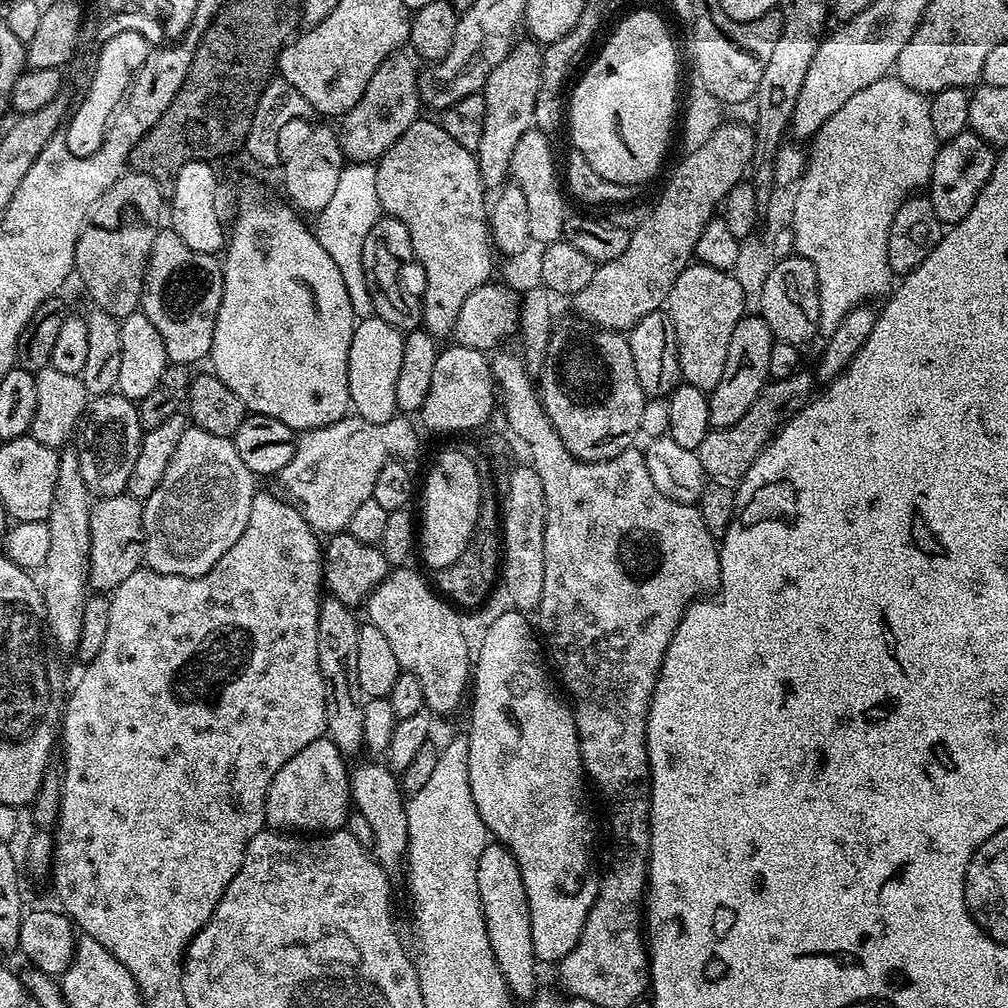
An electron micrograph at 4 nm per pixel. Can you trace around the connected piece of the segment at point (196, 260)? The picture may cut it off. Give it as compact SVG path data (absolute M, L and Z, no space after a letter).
M157 231L150 250L148 268L144 272L144 289L140 299L140 308L146 314L146 318L154 322L158 334L162 334L162 342L166 342L166 354L170 364L196 366L203 356L205 359L211 353L214 326L218 318L218 306L222 302L223 289L224 269L216 256L190 250L190 246L186 246L186 242L182 242L182 238L178 238L178 234L174 231Z

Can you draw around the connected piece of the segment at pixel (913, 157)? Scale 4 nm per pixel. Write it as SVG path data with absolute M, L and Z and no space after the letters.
M891 75L883 76L878 82L870 82L866 90L858 90L845 104L834 114L816 133L811 141L812 152L810 148L810 159L807 161L804 173L795 185L796 197L792 200L792 221L790 227L794 234L795 255L806 258L814 266L814 274L818 274L818 310L820 311L819 331L827 334L833 332L855 308L867 305L872 302L875 296L884 298L891 293L894 287L894 273L890 270L888 261L888 239L890 238L890 226L894 222L894 214L902 206L902 202L909 196L919 193L932 177L932 167L936 157L938 141L934 134L934 126L930 122L930 106L928 105L929 97L923 92L910 90L901 80L893 78Z

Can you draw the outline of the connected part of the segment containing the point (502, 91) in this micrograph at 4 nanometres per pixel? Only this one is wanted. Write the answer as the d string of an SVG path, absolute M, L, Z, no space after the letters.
M520 38L517 39L516 43L513 44L510 54L506 54L506 58L502 58L502 62L498 62L498 66L494 66L494 70L490 70L490 78L486 78L484 87L482 89L482 95L486 102L486 123L482 126L482 142L478 142L478 146L474 149L474 155L476 160L480 164L480 173L482 174L482 182L484 183L485 189L488 190L499 190L504 187L506 181L510 176L510 169L508 163L514 152L514 146L518 146L518 138L522 138L522 134L526 134L530 131L534 124L534 106L538 102L538 86L542 82L542 58L544 57L541 45L537 41L531 38Z

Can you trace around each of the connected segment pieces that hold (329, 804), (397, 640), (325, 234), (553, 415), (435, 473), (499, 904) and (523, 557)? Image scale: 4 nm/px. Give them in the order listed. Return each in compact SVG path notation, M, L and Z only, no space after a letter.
M327 738L310 742L310 746L298 750L298 754L294 754L270 782L265 825L292 834L323 834L343 829L350 815L350 768L344 763L344 753Z
M400 566L389 571L388 577L368 595L366 620L367 623L378 626L382 634L386 634L386 642L390 642L390 647L394 649L394 658L398 658L401 669L412 672L414 678L418 678L428 711L439 714L454 711L459 706L460 699L463 696L465 699L470 688L470 673L474 668L474 660L470 652L468 656L468 640L464 637L464 624L460 621L461 613L449 601L437 595L429 581L428 584L412 569L412 566Z
M352 162L341 168L334 198L326 202L324 209L318 213L317 220L320 221L314 224L314 231L322 250L330 254L334 266L338 266L338 274L342 274L342 282L346 282L346 294L350 294L350 302L357 321L370 318L374 314L362 266L362 245L366 243L366 234L370 234L370 226L374 226L374 222L378 222L381 215L376 185L376 164Z
M571 318L555 325L546 350L542 374L538 378L540 403L552 423L552 429L562 438L566 450L579 460L609 460L633 447L640 436L642 410L646 397L634 374L634 358L630 355L627 335L597 328L583 318Z
M444 452L432 464L424 480L424 497L418 508L418 556L431 570L439 570L458 562L472 541L480 517L480 475L474 470L471 455Z
M490 842L478 858L478 886L480 908L484 911L486 934L490 938L490 950L498 962L498 970L506 982L509 992L517 1001L531 1001L538 991L534 954L534 942L530 930L530 914L526 886L522 882L520 867L511 852L499 842Z
M516 466L508 476L508 489L502 492L502 563L498 573L499 583L508 591L508 600L513 609L532 614L539 609L542 598L542 582L546 578L546 490L542 490L542 478L531 466Z

